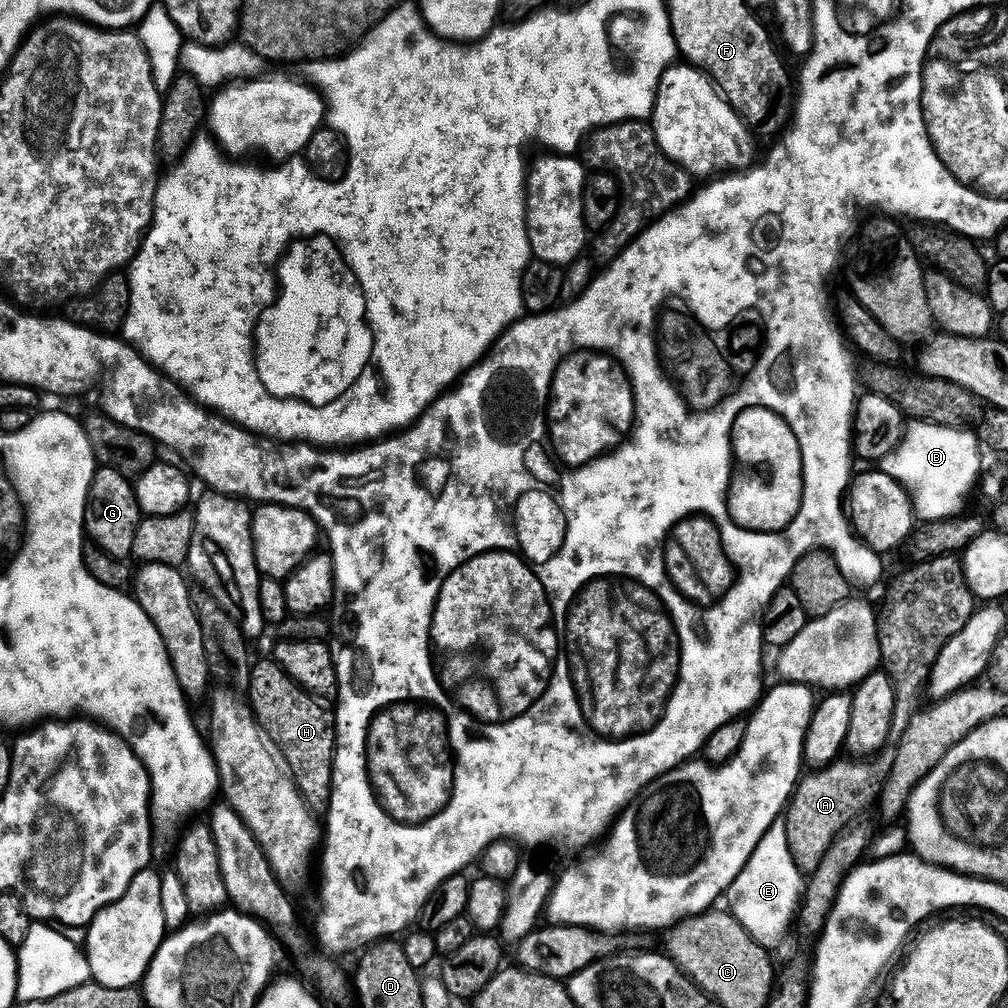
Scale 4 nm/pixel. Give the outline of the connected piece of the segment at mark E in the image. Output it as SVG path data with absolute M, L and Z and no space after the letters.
M781 818L776 820L774 826L763 836L750 862L743 868L742 874L728 888L726 900L729 900L730 910L740 924L747 929L759 945L772 952L783 944L789 930L793 929L805 886L803 873L794 862L792 851L789 848L788 821Z

